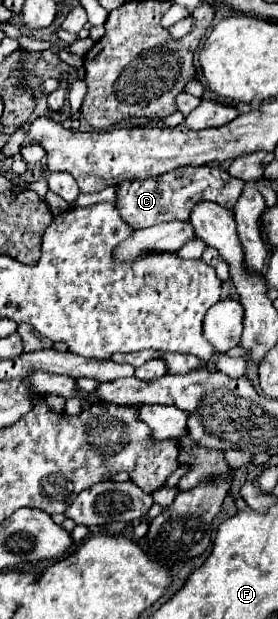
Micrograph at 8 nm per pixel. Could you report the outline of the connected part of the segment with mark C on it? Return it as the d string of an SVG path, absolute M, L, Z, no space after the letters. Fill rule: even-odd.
M186 165L178 167L170 173L144 179L144 181L126 181L116 185L116 209L124 223L128 223L134 231L152 227L156 223L169 221L190 221L190 207L200 201L212 201L220 207L232 209L244 189L242 179L234 179L220 165Z

